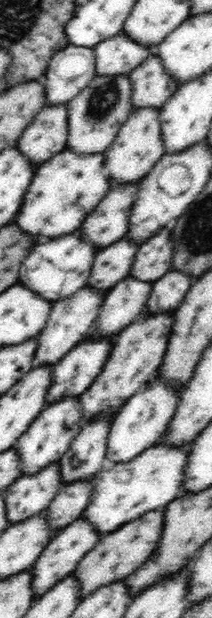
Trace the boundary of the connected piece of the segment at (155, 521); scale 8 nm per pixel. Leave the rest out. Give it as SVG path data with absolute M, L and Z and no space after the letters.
M153 509L129 521L113 533L101 537L95 547L78 563L73 573L80 585L80 597L85 598L99 587L124 580L139 569L158 548L164 525L163 509Z

